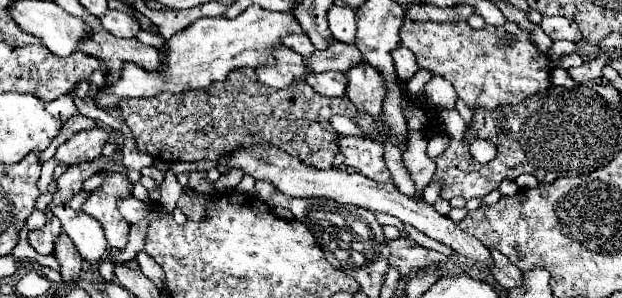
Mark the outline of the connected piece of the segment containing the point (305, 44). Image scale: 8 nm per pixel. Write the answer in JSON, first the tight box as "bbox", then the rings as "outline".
{"bbox":[283,34,315,58],"outline":[[[289,34],[289,36],[283,40],[283,46],[295,50],[297,54],[301,54],[301,56],[305,56],[305,58],[307,58],[309,54],[313,54],[313,50],[315,50],[315,46],[313,46],[311,40],[307,38],[307,34]]]}

